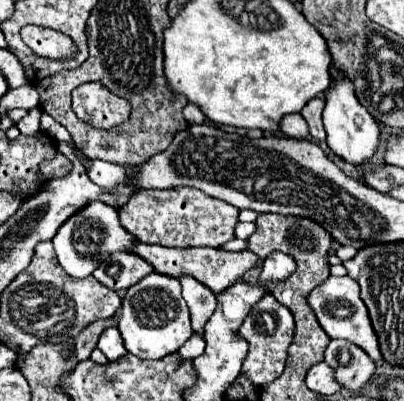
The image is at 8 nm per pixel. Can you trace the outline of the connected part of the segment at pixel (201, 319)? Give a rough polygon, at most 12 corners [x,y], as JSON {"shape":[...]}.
{"shape":[[181,277],[193,331],[199,337],[217,307],[203,283]]}

